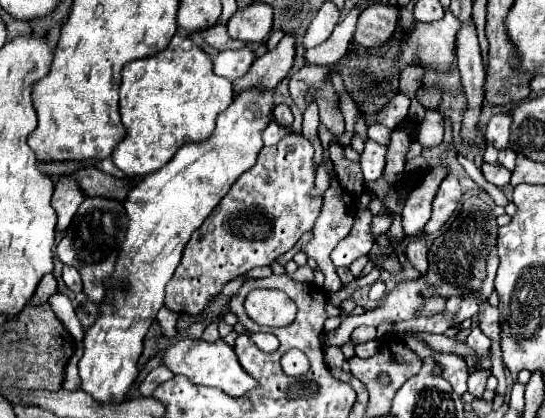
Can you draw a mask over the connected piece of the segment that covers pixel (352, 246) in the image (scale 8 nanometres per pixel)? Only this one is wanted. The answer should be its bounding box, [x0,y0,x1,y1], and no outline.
[331,209,375,267]

